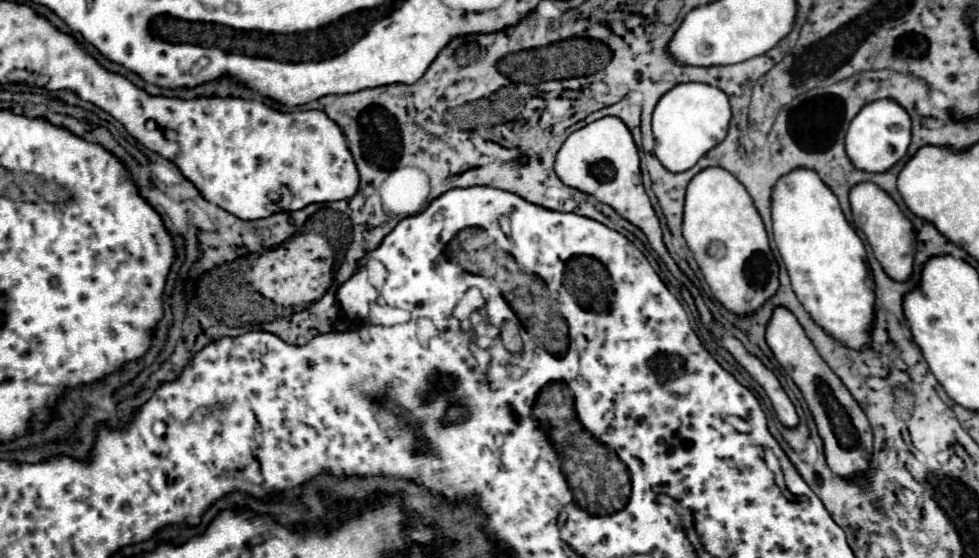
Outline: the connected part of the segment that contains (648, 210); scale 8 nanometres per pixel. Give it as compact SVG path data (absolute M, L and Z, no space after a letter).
M603 117L603 119L597 119L597 121L589 123L589 125L585 125L579 131L573 131L567 137L567 141L563 143L563 147L559 149L559 153L557 153L555 173L559 175L559 179L565 185L593 195L597 201L613 207L621 217L625 217L627 221L637 225L647 235L651 247L663 259L667 269L677 279L687 279L679 271L679 267L675 265L675 261L671 259L671 255L667 253L667 249L663 245L659 219L657 219L657 215L655 215L655 211L653 211L653 207L649 203L649 197L647 197L647 193L643 189L643 183L641 183L639 153L637 153L635 141L633 141L627 125L621 119Z

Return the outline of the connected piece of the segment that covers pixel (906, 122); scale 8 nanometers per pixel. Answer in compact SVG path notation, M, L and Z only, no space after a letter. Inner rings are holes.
M879 99L869 105L865 105L859 115L851 121L849 131L845 135L845 151L851 163L861 171L889 171L905 153L911 143L911 119L907 111L891 101L891 99Z

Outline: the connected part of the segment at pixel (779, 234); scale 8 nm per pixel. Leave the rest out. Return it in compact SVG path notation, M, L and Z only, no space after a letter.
M795 169L783 175L773 189L773 239L783 257L787 273L791 277L793 291L811 319L827 331L833 339L839 339L845 347L859 349L871 343L871 323L875 323L875 281L867 269L865 245L853 227L847 223L837 197L811 169Z

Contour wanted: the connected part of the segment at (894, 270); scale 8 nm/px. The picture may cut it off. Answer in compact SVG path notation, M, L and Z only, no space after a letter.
M859 183L851 189L851 209L853 209L853 223L861 229L885 269L885 273L895 281L907 281L913 273L913 259L915 259L915 231L911 221L901 213L897 203L875 183Z

